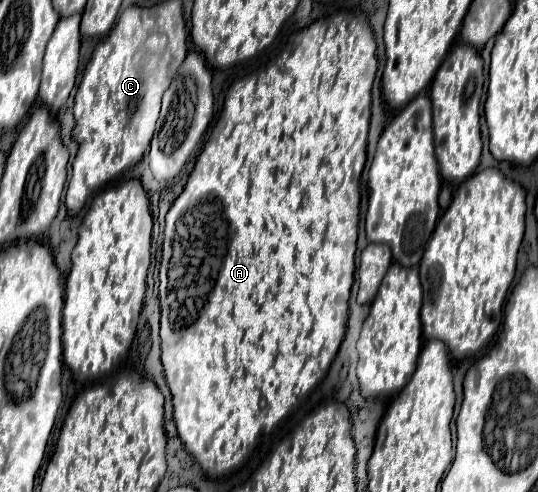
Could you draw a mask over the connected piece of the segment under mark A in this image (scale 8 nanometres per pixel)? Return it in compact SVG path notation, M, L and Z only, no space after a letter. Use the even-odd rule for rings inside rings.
M351 16L351 20L339 20L339 18L321 18L321 20L315 20L311 26L307 26L295 34L293 34L287 42L285 48L281 54L273 60L273 63L269 63L265 70L257 72L256 84L253 84L253 74L240 78L233 83L231 88L227 90L227 96L225 96L225 104L223 104L223 110L221 110L221 116L217 120L217 124L213 126L211 130L211 136L205 144L205 148L201 150L197 162L195 162L195 168L181 192L181 196L173 202L171 210L167 212L167 218L165 218L165 240L163 240L163 258L161 258L161 272L159 272L159 300L161 300L161 362L163 362L163 368L165 368L165 378L167 378L167 384L169 384L169 390L171 390L171 396L173 396L173 418L175 418L175 424L177 424L177 434L181 438L181 442L185 444L187 452L195 458L195 462L209 474L209 476L223 476L227 474L233 466L237 466L239 462L247 460L247 456L251 454L253 446L256 445L257 441L257 422L255 422L255 414L259 412L259 398L262 396L267 401L267 404L271 405L273 402L277 404L283 404L283 390L293 392L293 404L294 400L297 399L298 394L307 394L314 389L321 378L325 376L325 372L329 370L331 366L331 360L335 358L337 350L339 350L339 344L345 336L345 328L347 328L347 302L349 302L349 292L351 292L351 284L353 284L353 272L355 272L355 244L357 244L357 224L359 224L359 176L361 176L361 170L363 170L363 164L365 164L365 146L367 146L367 137L369 131L369 116L371 116L371 84L373 84L373 78L375 78L375 72L377 72L377 56L375 56L375 38L373 38L373 30L369 26L369 20L365 16Z

